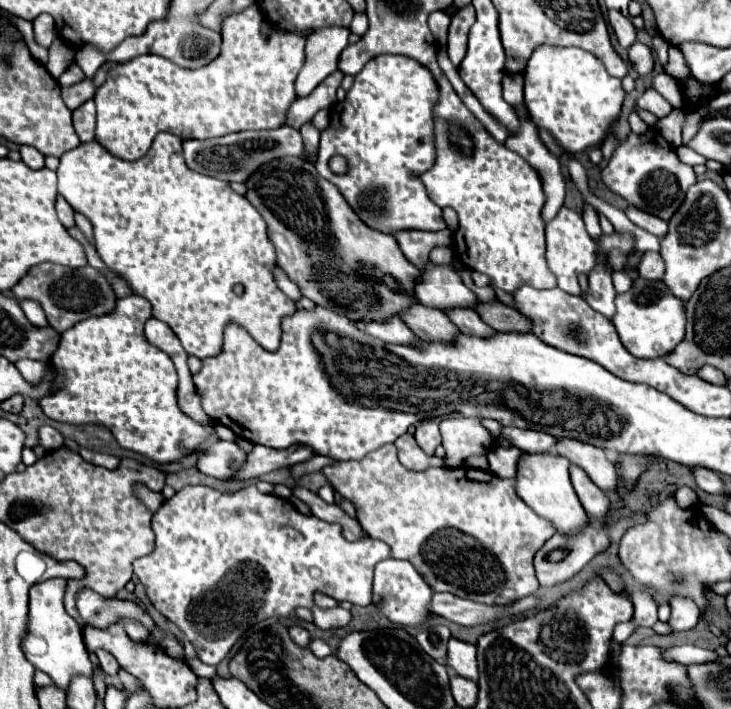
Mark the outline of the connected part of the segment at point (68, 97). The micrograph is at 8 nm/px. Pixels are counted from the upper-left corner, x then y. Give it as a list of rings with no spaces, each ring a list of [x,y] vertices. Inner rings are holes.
[[[85,77],[81,83],[75,83],[71,87],[61,87],[61,97],[71,111],[83,105],[85,101],[93,99],[93,95],[95,95],[95,83],[89,77]]]

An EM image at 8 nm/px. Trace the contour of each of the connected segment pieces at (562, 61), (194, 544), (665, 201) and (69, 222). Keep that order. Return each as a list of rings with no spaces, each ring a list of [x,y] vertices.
[[[535,47],[523,71],[525,105],[531,121],[549,131],[563,153],[575,155],[603,143],[607,129],[619,117],[625,91],[621,79],[607,73],[601,59],[577,47]]]
[[[187,485],[181,491],[177,491],[171,499],[163,501],[159,511],[151,519],[151,527],[153,527],[153,533],[155,533],[155,549],[147,557],[141,557],[141,559],[133,561],[133,573],[145,585],[145,591],[147,591],[151,603],[155,605],[155,609],[159,613],[163,613],[169,621],[173,621],[183,631],[183,635],[193,643],[195,651],[199,653],[199,659],[203,663],[207,663],[207,665],[217,665],[221,659],[225,659],[227,653],[231,651],[231,647],[255,623],[259,623],[263,619],[269,619],[269,617],[293,619],[295,611],[299,607],[313,609],[315,607],[315,603],[313,603],[313,595],[315,593],[325,593],[325,595],[329,595],[329,597],[333,597],[337,601],[349,601],[349,603],[355,603],[355,605],[369,605],[371,603],[373,567],[379,561],[391,557],[391,551],[389,551],[389,547],[385,543],[381,543],[377,539],[371,539],[371,537],[363,537],[363,539],[351,543],[351,541],[347,541],[341,535],[341,527],[333,527],[333,523],[325,523],[325,521],[317,519],[315,515],[307,517],[307,515],[299,513],[291,501],[275,497],[275,495],[265,495],[255,485],[247,485],[247,487],[239,489],[239,491],[227,491],[227,493],[221,493],[221,491],[217,491],[213,487],[207,487],[207,485]]]
[[[653,127],[643,135],[631,133],[611,155],[607,167],[601,171],[603,183],[631,205],[657,215],[665,221],[677,211],[685,199],[685,191],[697,181],[693,167],[679,161],[675,147]]]
[[[57,197],[57,215],[59,215],[59,221],[63,223],[65,229],[73,229],[75,227],[75,219],[73,219],[75,211],[63,197]]]

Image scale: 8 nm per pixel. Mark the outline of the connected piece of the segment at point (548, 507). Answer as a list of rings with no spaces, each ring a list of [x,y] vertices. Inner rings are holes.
[[[535,453],[519,459],[517,465],[517,495],[543,519],[549,519],[559,535],[575,535],[589,525],[587,513],[581,507],[571,479],[569,479],[569,461],[561,455]]]

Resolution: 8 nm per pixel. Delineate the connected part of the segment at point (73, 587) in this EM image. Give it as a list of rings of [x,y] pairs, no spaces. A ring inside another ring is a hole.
[[[86,576],[83,579],[77,580],[77,579],[70,579],[68,580],[65,595],[64,595],[64,607],[78,623],[81,625],[81,627],[85,626],[85,621],[81,619],[75,604],[75,597],[77,594],[77,591],[79,591],[78,588],[81,588],[81,586],[86,586]]]

